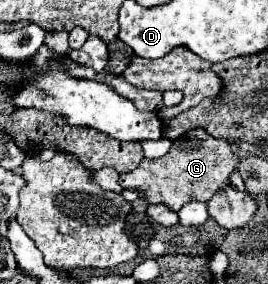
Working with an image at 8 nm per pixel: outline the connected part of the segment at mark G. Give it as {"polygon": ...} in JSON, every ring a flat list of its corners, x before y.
{"polygon":[[192,129,174,141,168,155,160,159,144,159,134,171,120,175,122,189,138,189,148,203,164,203,172,211,190,201,208,201,218,189,228,185,228,175,238,165,238,155,230,151,230,143,214,139,204,129]]}

